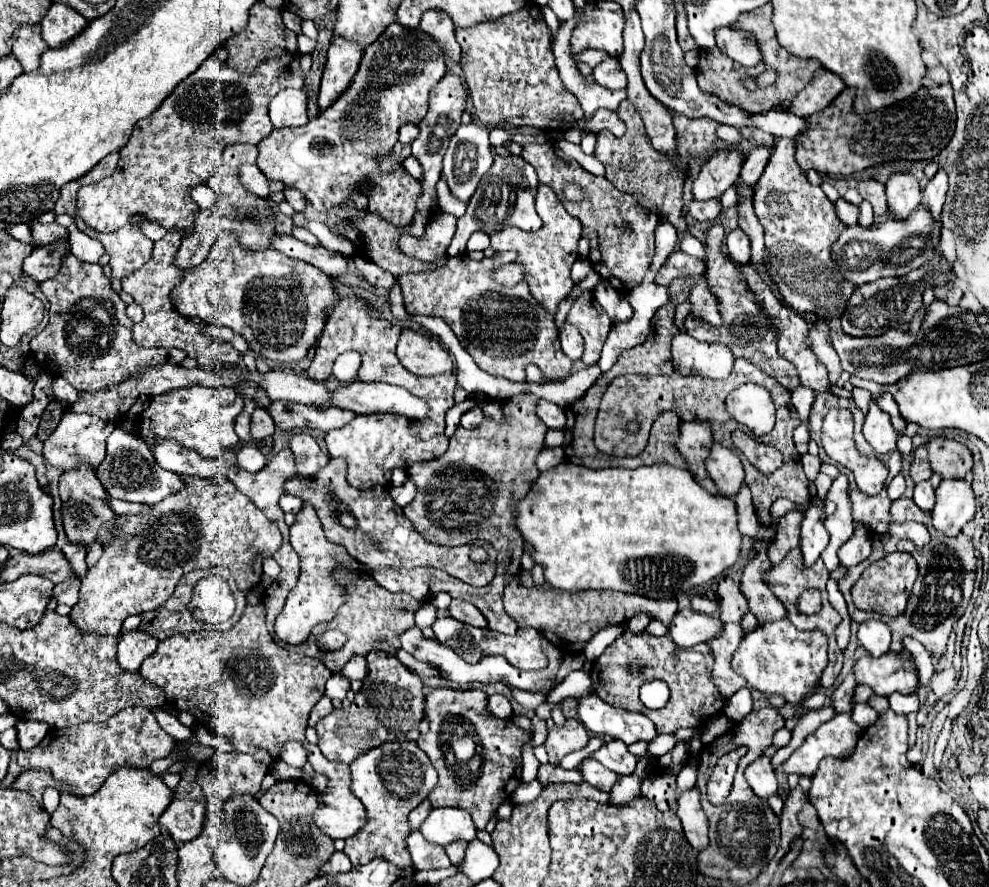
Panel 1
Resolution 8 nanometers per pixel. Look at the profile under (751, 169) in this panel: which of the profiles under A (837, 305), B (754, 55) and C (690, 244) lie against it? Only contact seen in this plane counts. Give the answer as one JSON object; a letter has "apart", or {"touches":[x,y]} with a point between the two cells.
{"A":{"touches":[763,169]},"B":"apart","C":"apart"}

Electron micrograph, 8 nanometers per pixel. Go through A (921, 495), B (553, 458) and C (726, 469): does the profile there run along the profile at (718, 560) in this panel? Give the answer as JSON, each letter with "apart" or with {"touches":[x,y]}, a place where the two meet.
{"A":"apart","B":{"touches":[552,467]},"C":{"touches":[725,495]}}

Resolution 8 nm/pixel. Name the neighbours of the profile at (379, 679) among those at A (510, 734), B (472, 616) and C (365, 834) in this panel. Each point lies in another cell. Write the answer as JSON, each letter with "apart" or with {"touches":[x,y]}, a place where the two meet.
{"A":{"touches":[424,703]},"B":"apart","C":{"touches":[381,745]}}

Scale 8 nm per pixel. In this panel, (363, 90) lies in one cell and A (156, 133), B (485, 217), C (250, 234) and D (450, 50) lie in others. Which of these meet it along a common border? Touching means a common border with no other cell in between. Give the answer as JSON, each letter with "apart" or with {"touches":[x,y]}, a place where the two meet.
{"A":{"touches":[265,137]},"B":"apart","C":{"touches":[257,153]},"D":{"touches":[434,41]}}

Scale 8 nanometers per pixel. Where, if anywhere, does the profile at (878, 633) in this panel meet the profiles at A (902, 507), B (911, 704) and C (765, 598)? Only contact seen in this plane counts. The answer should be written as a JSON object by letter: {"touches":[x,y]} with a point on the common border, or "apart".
{"A":{"touches":[890,630]},"B":"apart","C":"apart"}

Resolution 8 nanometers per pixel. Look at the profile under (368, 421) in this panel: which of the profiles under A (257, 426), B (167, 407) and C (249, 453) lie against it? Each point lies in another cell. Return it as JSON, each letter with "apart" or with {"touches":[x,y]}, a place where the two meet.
{"A":"apart","B":"apart","C":"apart"}

